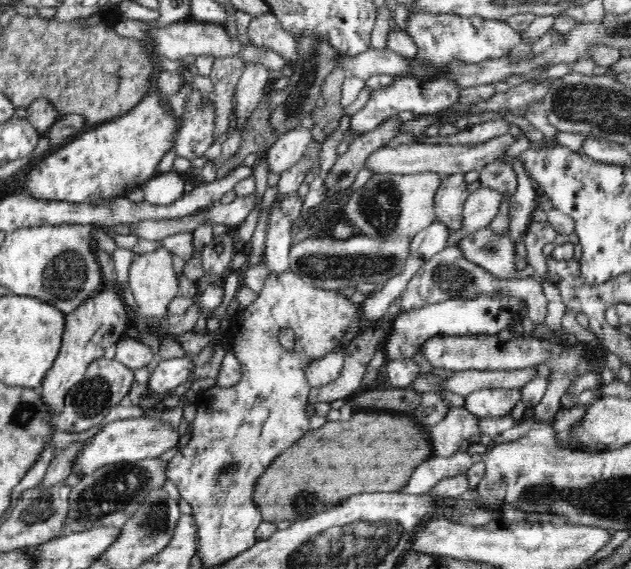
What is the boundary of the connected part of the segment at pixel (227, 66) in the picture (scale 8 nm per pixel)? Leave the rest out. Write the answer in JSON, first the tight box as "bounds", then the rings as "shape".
{"bounds":[207,55,245,140],"shape":[[[237,55],[216,58],[211,72],[207,75],[212,81],[212,89],[214,89],[212,102],[215,103],[216,112],[216,119],[214,119],[214,137],[216,140],[222,139],[222,133],[228,131],[232,97],[235,95],[235,89],[245,65],[245,61]]]}

